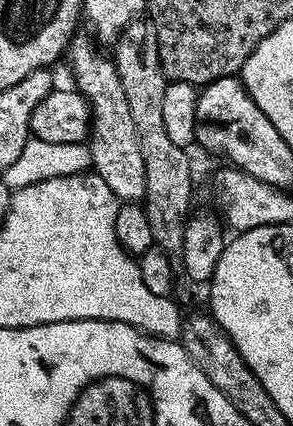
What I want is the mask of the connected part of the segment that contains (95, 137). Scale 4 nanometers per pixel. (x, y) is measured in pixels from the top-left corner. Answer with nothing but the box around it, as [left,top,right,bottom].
[67,34,147,205]

